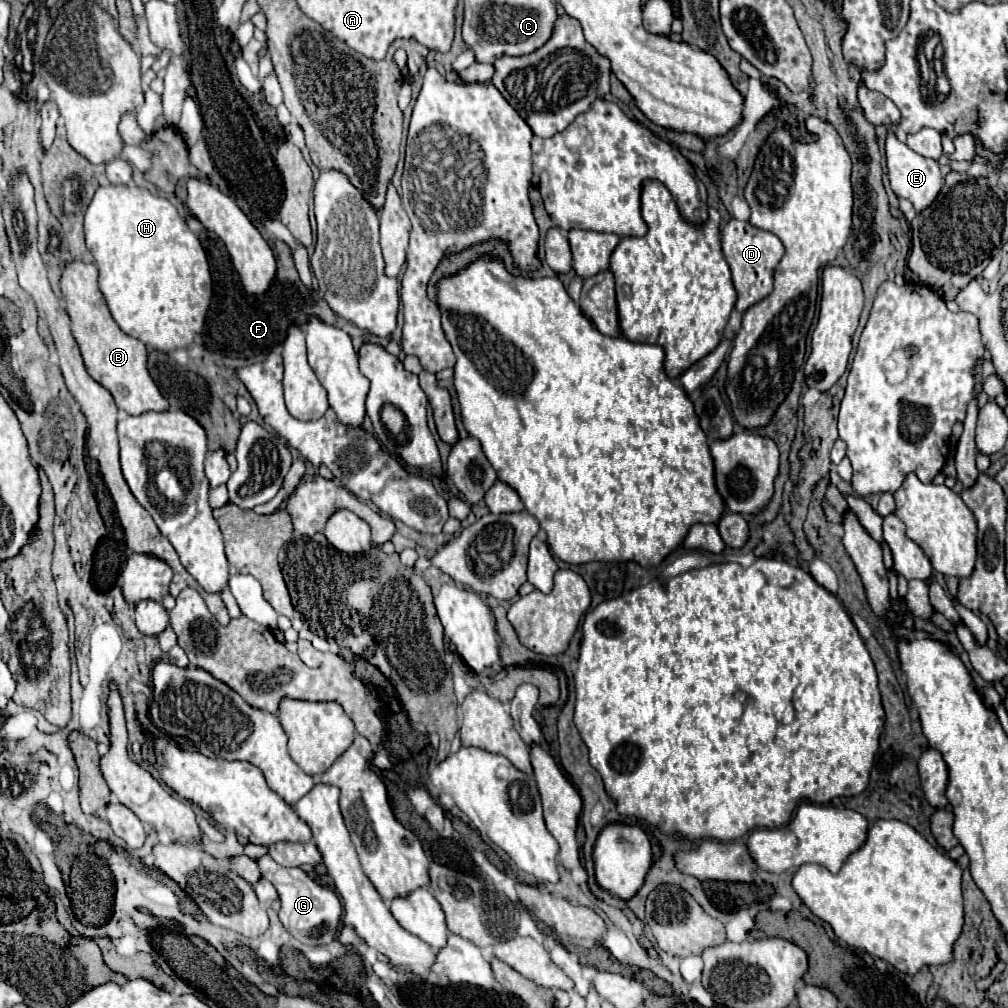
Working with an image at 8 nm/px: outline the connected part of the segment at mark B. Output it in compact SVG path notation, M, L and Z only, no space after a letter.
M73 261L63 271L61 291L67 303L67 313L71 317L71 331L79 343L87 373L113 395L117 407L129 415L141 415L145 411L167 411L169 403L147 371L145 345L139 339L123 333L107 309L107 303L97 285L97 267L93 263Z

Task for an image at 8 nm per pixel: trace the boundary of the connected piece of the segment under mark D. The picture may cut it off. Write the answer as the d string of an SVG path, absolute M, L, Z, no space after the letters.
M731 219L723 227L721 243L723 243L723 253L731 267L733 283L737 289L735 309L743 313L745 309L759 303L763 297L767 297L773 291L773 273L775 273L775 267L781 261L785 249L783 249L783 243L773 233L755 229L747 221L739 221L739 219Z

